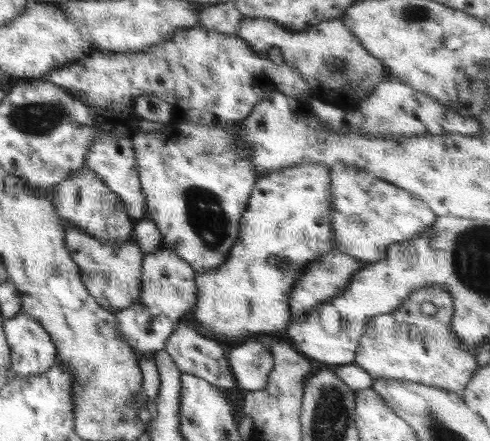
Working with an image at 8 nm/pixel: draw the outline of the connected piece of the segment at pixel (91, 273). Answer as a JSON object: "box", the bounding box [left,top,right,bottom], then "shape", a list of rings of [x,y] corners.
{"box":[64,223,145,314],"shape":[[[69,223],[65,224],[65,228],[68,230],[64,238],[67,249],[72,255],[72,260],[80,268],[84,287],[88,289],[88,293],[94,297],[94,300],[114,314],[120,309],[132,308],[134,304],[138,304],[142,290],[142,268],[145,255],[142,249],[134,242],[120,243],[120,245],[100,242],[96,237],[73,231]]]}

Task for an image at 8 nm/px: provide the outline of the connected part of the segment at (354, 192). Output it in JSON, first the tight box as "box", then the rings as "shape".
{"box":[328,166,437,262],"shape":[[[356,166],[328,169],[332,189],[332,247],[344,254],[362,261],[376,262],[386,258],[388,246],[412,240],[436,222],[437,214],[421,198],[407,190],[380,180]]]}

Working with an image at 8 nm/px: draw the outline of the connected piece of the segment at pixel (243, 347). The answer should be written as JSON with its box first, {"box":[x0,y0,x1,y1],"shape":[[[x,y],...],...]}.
{"box":[227,338,274,392],"shape":[[[252,338],[231,346],[227,354],[240,389],[244,392],[255,391],[267,385],[274,366],[269,347]]]}

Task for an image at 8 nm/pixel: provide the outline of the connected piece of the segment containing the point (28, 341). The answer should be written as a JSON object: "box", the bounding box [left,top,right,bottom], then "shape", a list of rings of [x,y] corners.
{"box":[3,311,56,377],"shape":[[[20,311],[16,316],[4,319],[3,329],[10,347],[11,364],[10,369],[16,377],[28,377],[45,373],[56,363],[56,345],[52,337],[48,336],[48,331],[44,329],[36,317]]]}

